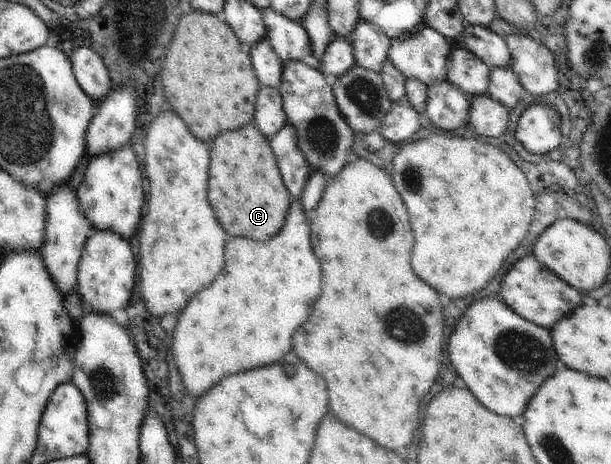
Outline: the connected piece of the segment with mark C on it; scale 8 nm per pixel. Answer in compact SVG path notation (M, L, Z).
M250 122L248 126L236 132L224 132L214 140L208 170L208 200L228 236L270 240L284 226L290 210L290 194L280 178L268 140L254 126L256 124Z

